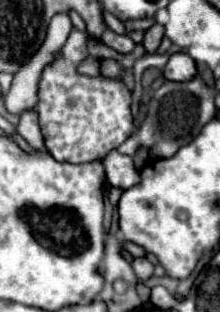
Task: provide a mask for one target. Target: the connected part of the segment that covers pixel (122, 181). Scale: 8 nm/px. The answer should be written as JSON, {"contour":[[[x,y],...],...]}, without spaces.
{"contour":[[[111,151],[103,159],[103,165],[105,165],[105,173],[107,173],[105,177],[111,183],[111,187],[119,187],[125,191],[125,189],[139,185],[139,181],[141,181],[141,175],[133,165],[133,157],[129,157],[129,155]]]}

